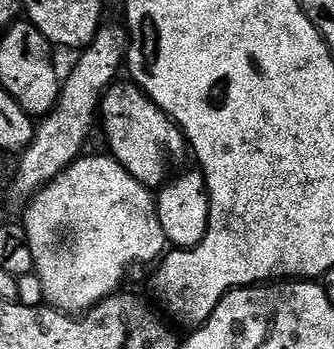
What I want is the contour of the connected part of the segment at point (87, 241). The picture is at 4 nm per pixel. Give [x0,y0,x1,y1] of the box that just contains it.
[25,156,167,316]

